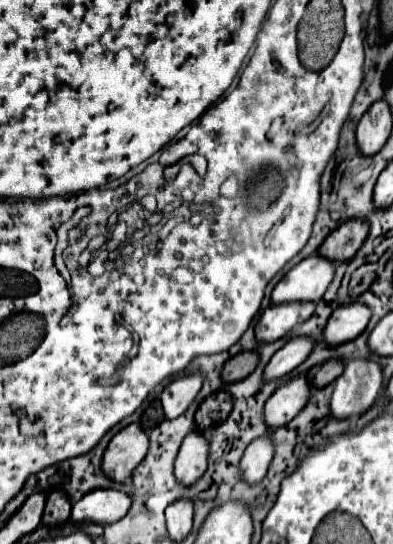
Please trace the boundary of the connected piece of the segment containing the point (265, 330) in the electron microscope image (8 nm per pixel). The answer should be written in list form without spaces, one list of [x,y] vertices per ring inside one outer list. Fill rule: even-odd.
[[[279,304],[279,306],[269,306],[257,326],[255,326],[255,338],[257,342],[275,342],[289,334],[293,326],[305,322],[315,310],[315,304]]]

